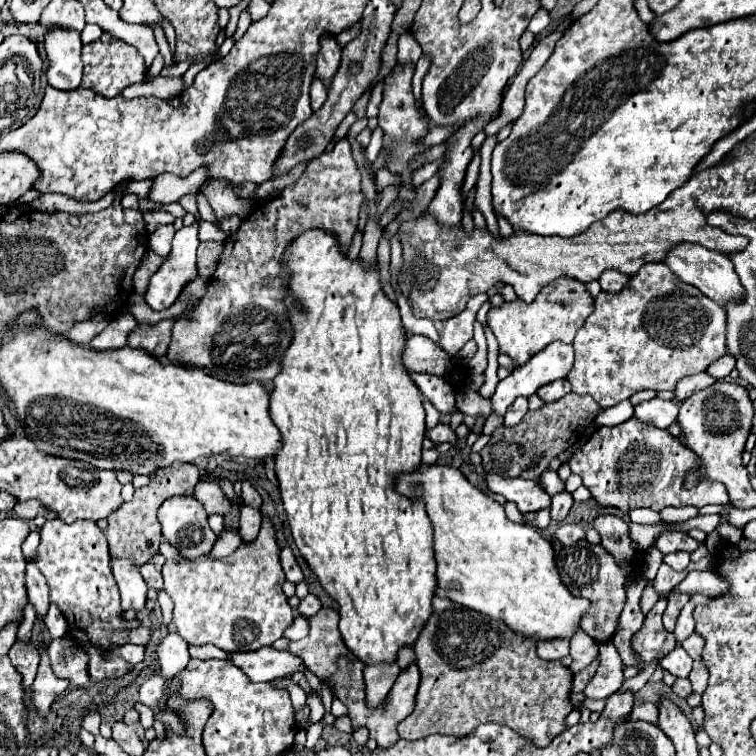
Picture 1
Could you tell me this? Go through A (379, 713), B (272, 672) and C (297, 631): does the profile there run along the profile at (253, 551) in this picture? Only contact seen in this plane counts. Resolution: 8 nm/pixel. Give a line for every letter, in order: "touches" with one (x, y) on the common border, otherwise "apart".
A: touches (276, 639)
B: touches (250, 650)
C: touches (290, 625)

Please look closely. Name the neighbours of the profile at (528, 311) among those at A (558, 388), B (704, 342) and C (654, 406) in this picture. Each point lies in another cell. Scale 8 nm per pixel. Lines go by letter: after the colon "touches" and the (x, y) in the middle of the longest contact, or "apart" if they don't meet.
A: apart
B: touches (584, 321)
C: apart

